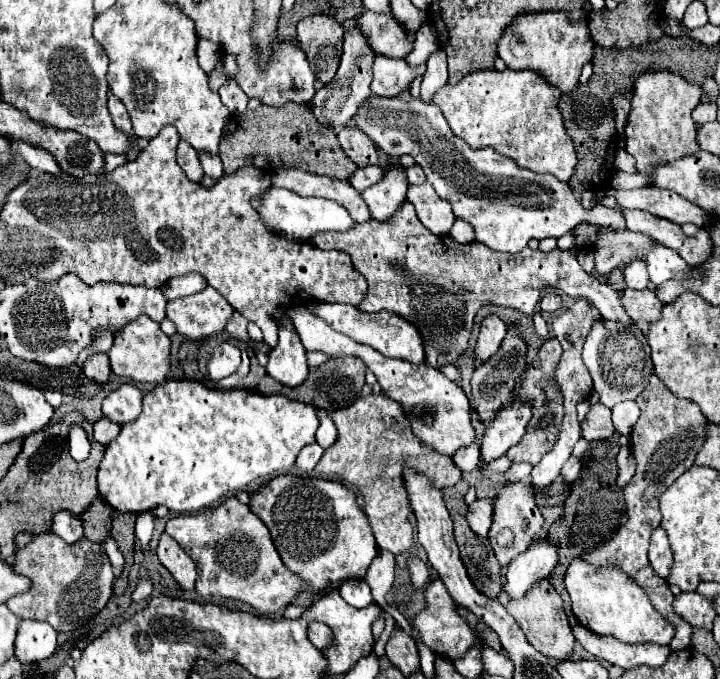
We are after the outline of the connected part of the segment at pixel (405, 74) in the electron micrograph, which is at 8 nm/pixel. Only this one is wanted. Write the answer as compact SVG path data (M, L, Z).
M376 56L372 92L376 96L396 98L402 92L408 92L412 80L418 76L424 76L424 72L426 72L426 64L410 66L406 60Z

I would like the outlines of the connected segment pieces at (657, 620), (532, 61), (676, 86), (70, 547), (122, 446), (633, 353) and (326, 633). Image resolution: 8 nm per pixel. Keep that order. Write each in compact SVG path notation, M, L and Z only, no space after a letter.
M584 558L570 562L566 576L566 590L572 598L572 612L578 622L596 634L608 634L626 644L670 644L674 638L674 624L668 622L646 598L640 588L618 566L592 566Z
M536 12L520 14L516 22L502 32L496 50L508 68L536 70L566 94L576 88L582 66L592 60L594 40L588 30L588 20L572 20L566 12Z
M644 72L642 76L638 76L636 84L634 84L634 96L630 102L630 114L628 114L628 122L626 122L626 152L630 152L636 158L636 166L638 172L642 174L650 174L656 166L666 164L666 162L674 162L678 158L696 154L700 148L696 144L696 124L692 120L692 110L698 106L700 102L700 86L692 86L688 84L682 76L672 74L672 72Z
M42 532L16 554L12 568L32 580L32 588L12 596L6 606L20 618L48 622L56 632L70 632L78 628L78 624L90 622L106 606L112 594L114 574L110 560L102 544L90 540L66 544L60 536Z
M170 380L168 384L156 386L152 392L148 392L144 396L142 414L134 422L124 424L122 432L118 434L118 438L106 446L104 460L102 460L100 468L98 468L98 492L100 492L100 496L102 496L102 500L106 504L110 504L112 508L116 508L120 512L136 512L136 514L140 514L140 512L152 510L152 508L156 508L160 504L164 504L168 510L180 512L180 514L196 512L196 510L202 510L202 508L208 508L208 506L220 502L222 496L232 496L238 490L246 490L246 488L256 486L256 484L258 486L266 484L268 480L288 472L294 466L294 460L296 460L298 452L306 444L314 442L318 426L320 426L320 420L318 420L316 408L312 408L310 404L290 400L286 396L264 396L264 394L252 392L252 390L212 390L212 388L206 388L204 384L194 382L194 380Z
M596 318L592 332L586 336L582 358L596 384L600 402L608 408L612 408L614 404L618 404L622 400L636 400L638 394L646 388L648 376L652 374L650 346L648 346L642 330L634 322L616 324L612 320Z
M316 623L316 627L308 627L308 640L312 640L316 648L328 648L332 642L332 630L323 623Z

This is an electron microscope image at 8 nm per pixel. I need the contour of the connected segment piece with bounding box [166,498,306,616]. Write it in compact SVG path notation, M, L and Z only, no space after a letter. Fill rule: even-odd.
M226 498L220 506L194 516L170 518L166 522L166 534L170 534L196 562L196 592L200 596L220 594L224 598L242 600L264 616L280 616L292 600L306 590L304 580L290 572L280 560L264 522L260 522L250 508L236 498Z

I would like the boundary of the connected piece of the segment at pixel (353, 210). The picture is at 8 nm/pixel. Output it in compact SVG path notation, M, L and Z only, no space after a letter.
M284 168L272 174L272 186L292 190L298 196L318 196L318 198L336 200L340 206L348 208L348 212L352 214L352 220L356 222L366 222L372 218L360 192L354 190L346 180Z

